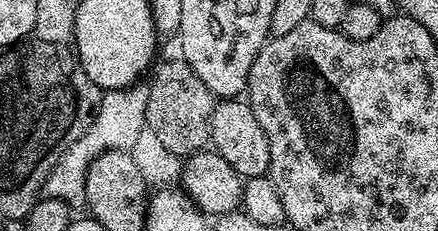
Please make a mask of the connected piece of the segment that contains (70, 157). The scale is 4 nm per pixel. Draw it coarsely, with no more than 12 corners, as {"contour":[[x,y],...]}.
{"contour":[[148,86],[104,92],[95,122],[57,159],[42,196],[84,204],[102,153],[134,150]]}

